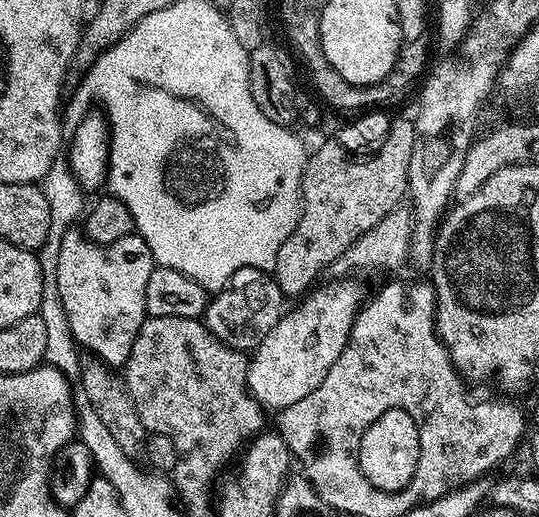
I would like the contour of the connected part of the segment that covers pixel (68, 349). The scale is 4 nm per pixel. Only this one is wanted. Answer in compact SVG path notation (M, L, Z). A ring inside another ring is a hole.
M55 167L51 171L47 171L44 181L40 182L40 187L47 199L47 205L53 209L54 230L51 237L51 248L48 250L49 265L47 260L40 260L40 274L43 275L43 299L40 300L40 307L37 314L43 319L47 332L44 362L55 366L65 377L71 381L75 381L80 378L83 359L77 341L74 339L74 335L71 334L67 313L63 308L63 299L60 298L58 269L63 233L76 222L73 220L77 216L78 220L83 213L83 205L81 209L80 197L82 194L79 192L79 186L76 177L73 175L73 170L68 167Z

